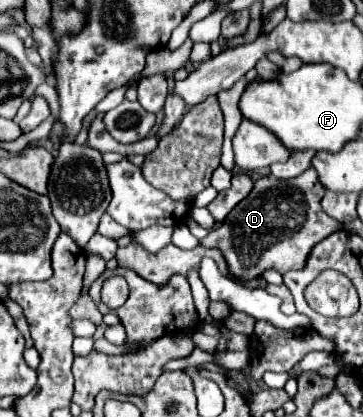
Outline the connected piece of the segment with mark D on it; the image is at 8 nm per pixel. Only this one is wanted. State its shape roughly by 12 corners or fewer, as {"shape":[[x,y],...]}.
{"shape":[[315,169],[259,177],[209,231],[231,273],[301,269],[341,223]]}

